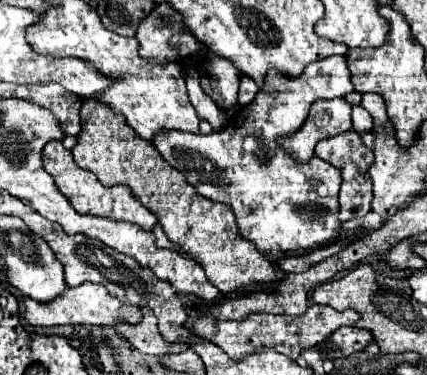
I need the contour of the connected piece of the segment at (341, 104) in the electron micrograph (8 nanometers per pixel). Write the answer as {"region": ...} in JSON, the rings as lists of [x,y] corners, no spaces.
{"region":[[[345,99],[315,101],[307,121],[291,135],[279,139],[279,147],[295,161],[305,163],[313,157],[313,149],[321,139],[335,137],[351,129],[351,105]]]}

